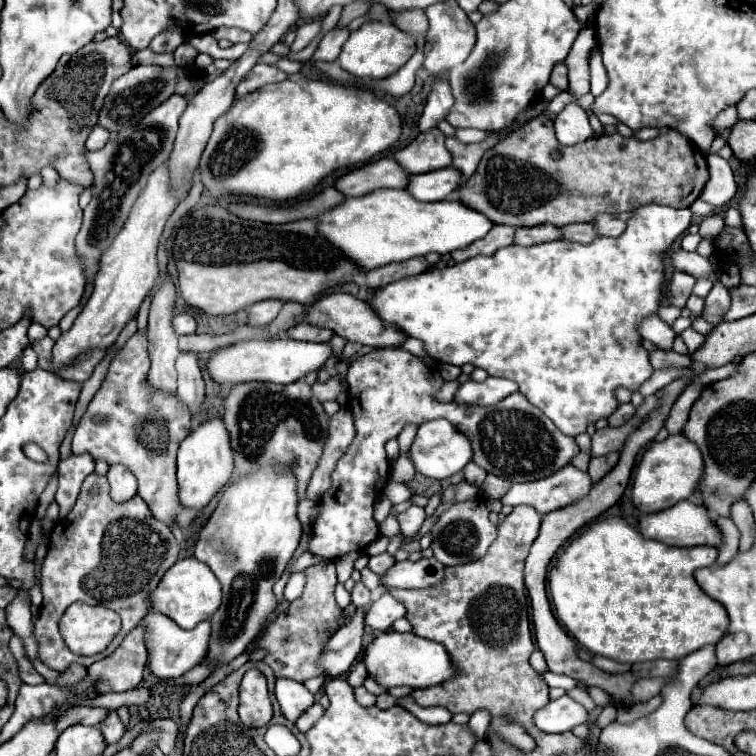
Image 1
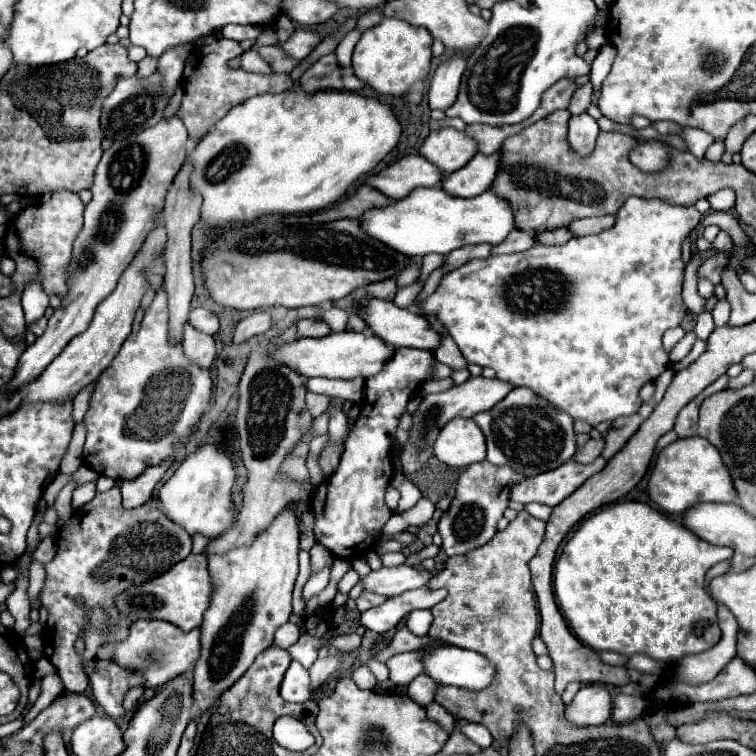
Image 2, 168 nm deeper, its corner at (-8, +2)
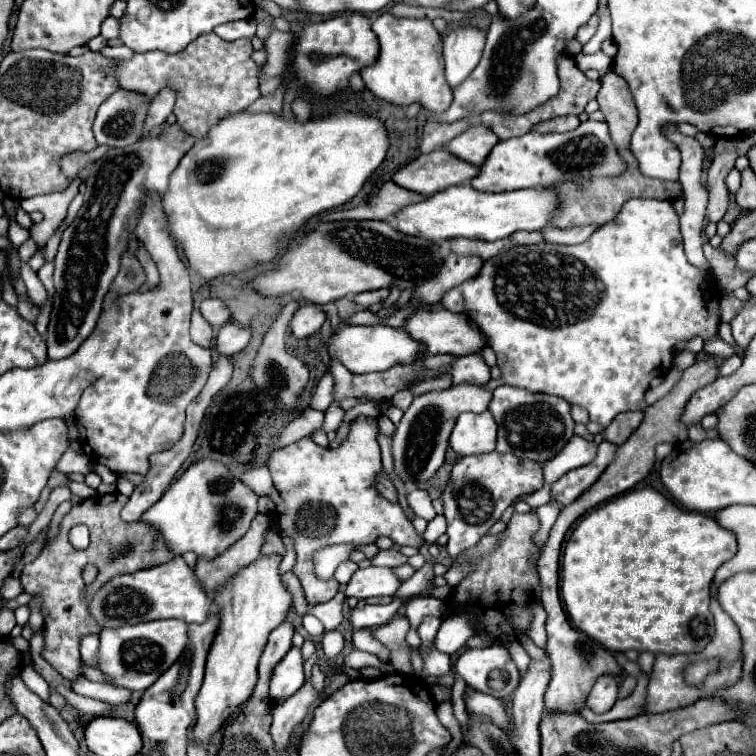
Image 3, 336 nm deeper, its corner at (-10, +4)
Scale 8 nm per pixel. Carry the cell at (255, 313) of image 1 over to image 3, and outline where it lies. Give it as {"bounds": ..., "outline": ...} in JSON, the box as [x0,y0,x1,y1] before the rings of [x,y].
{"bounds":[214,321,250,355],"outline":[[[230,321],[228,325],[222,325],[218,335],[216,335],[216,345],[214,349],[220,355],[236,355],[238,351],[242,351],[250,341],[250,329],[248,327],[240,327],[238,323]]]}

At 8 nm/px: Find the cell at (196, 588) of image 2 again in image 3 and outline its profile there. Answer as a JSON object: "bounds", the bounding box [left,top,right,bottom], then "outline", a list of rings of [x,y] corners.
{"bounds":[88,557,212,629],"outline":[[[174,557],[164,565],[142,569],[130,575],[118,575],[106,581],[88,605],[90,615],[102,629],[118,629],[122,625],[136,625],[154,619],[182,619],[186,623],[204,623],[210,615],[212,601],[200,587],[194,571],[182,557]]]}

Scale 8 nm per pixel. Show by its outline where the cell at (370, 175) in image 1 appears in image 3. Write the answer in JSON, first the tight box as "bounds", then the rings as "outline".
{"bounds":[392,149,480,195],"outline":[[[438,149],[428,155],[420,155],[410,165],[402,167],[398,173],[394,173],[392,181],[422,195],[434,195],[436,191],[444,191],[452,185],[468,183],[470,177],[476,177],[478,173],[480,167],[452,157],[452,153],[446,149]]]}

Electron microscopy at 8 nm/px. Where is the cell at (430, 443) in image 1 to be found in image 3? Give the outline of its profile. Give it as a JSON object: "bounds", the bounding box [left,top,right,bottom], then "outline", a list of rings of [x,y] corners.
{"bounds":[450,409,496,455],"outline":[[[486,409],[480,415],[462,413],[450,435],[450,447],[458,455],[490,453],[496,449],[496,421]]]}

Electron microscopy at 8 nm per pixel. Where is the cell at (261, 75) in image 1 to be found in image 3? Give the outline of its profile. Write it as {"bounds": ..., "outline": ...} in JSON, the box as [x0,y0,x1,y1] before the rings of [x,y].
{"bounds":[114,33,260,139],"outline":[[[216,33],[200,35],[192,41],[184,51],[176,55],[148,51],[134,53],[130,59],[114,59],[116,79],[120,89],[136,91],[148,99],[154,99],[164,87],[176,91],[174,115],[178,125],[192,135],[194,139],[206,137],[210,127],[214,127],[220,119],[232,113],[244,111],[258,97],[258,71],[260,67],[252,61],[252,43],[250,39],[224,41]]]}

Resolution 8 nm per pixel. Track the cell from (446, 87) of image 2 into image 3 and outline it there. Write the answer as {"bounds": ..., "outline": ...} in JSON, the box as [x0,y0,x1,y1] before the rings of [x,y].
{"bounds":[444,25,486,87],"outline":[[[456,25],[444,37],[446,79],[450,87],[458,87],[468,73],[478,65],[484,49],[486,33],[472,25]]]}

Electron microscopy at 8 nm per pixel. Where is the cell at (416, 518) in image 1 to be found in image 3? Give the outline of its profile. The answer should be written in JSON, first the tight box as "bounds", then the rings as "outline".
{"bounds":[406,489,436,521],"outline":[[[414,489],[414,491],[410,491],[410,493],[406,495],[406,501],[408,501],[408,505],[412,507],[412,511],[414,511],[418,517],[422,517],[422,519],[426,519],[426,521],[432,521],[432,519],[436,517],[436,511],[434,511],[434,507],[432,507],[432,499],[430,499],[430,495],[428,495],[424,489]]]}

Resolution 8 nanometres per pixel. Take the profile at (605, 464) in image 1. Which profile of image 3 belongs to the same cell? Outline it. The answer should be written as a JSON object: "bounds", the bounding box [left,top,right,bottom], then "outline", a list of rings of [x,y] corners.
{"bounds":[604,411,644,445],"outline":[[[628,411],[628,413],[620,413],[604,431],[604,439],[616,445],[622,445],[634,431],[636,427],[642,423],[644,413],[642,411]]]}

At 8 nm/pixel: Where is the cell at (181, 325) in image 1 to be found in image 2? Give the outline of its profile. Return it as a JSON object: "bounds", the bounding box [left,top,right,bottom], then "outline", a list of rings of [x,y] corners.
{"bounds":[188,307,218,335],"outline":[[[202,307],[190,311],[188,323],[190,323],[194,329],[198,329],[198,331],[202,331],[202,333],[208,333],[208,335],[214,335],[214,333],[218,331],[218,317],[216,317],[214,313],[202,309]]]}

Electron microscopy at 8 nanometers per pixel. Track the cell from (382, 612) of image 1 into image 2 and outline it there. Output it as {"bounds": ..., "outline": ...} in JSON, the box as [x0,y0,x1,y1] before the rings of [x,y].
{"bounds":[360,587,446,633],"outline":[[[428,587],[412,589],[398,597],[388,597],[382,605],[364,611],[360,621],[366,629],[370,629],[374,633],[386,633],[386,631],[398,627],[398,623],[408,613],[412,613],[416,609],[430,609],[436,603],[440,603],[444,597],[446,597],[446,589],[436,589],[436,591],[430,591]]]}

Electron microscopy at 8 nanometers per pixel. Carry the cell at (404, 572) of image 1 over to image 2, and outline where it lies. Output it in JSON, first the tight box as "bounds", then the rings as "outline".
{"bounds":[362,563,438,597],"outline":[[[404,563],[398,567],[382,567],[380,571],[372,571],[368,577],[362,579],[362,583],[364,583],[364,589],[368,591],[374,591],[384,597],[394,597],[404,591],[424,587],[436,573],[438,569],[428,571],[428,569],[410,567]]]}

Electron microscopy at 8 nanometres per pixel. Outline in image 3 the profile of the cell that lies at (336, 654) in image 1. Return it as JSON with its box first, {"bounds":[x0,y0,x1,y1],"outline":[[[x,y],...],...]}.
{"bounds":[270,681,318,749],"outline":[[[308,681],[284,705],[280,705],[272,711],[272,729],[270,729],[270,733],[272,733],[276,749],[284,749],[284,745],[288,745],[290,735],[294,731],[294,725],[298,725],[304,719],[306,709],[310,707],[310,703],[316,697],[318,697],[318,693],[312,689],[312,685]]]}

